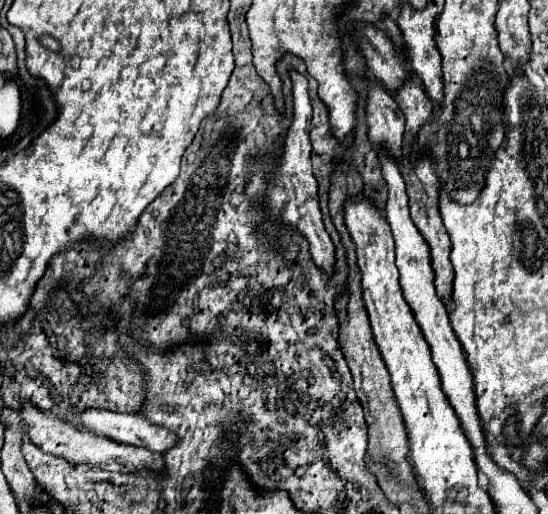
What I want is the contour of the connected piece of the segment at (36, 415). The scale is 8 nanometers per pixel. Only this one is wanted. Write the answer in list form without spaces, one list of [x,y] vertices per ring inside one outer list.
[[[25,402],[21,408],[21,416],[27,422],[29,430],[29,438],[35,440],[35,444],[39,444],[39,448],[47,454],[65,458],[71,464],[85,464],[91,468],[101,468],[101,470],[109,470],[109,472],[139,472],[143,468],[153,468],[153,470],[161,470],[163,468],[163,458],[161,454],[155,454],[147,448],[139,448],[139,446],[129,446],[129,444],[119,444],[113,442],[109,438],[85,432],[73,424],[67,424],[65,420],[43,412],[41,408],[37,408],[31,402]]]

